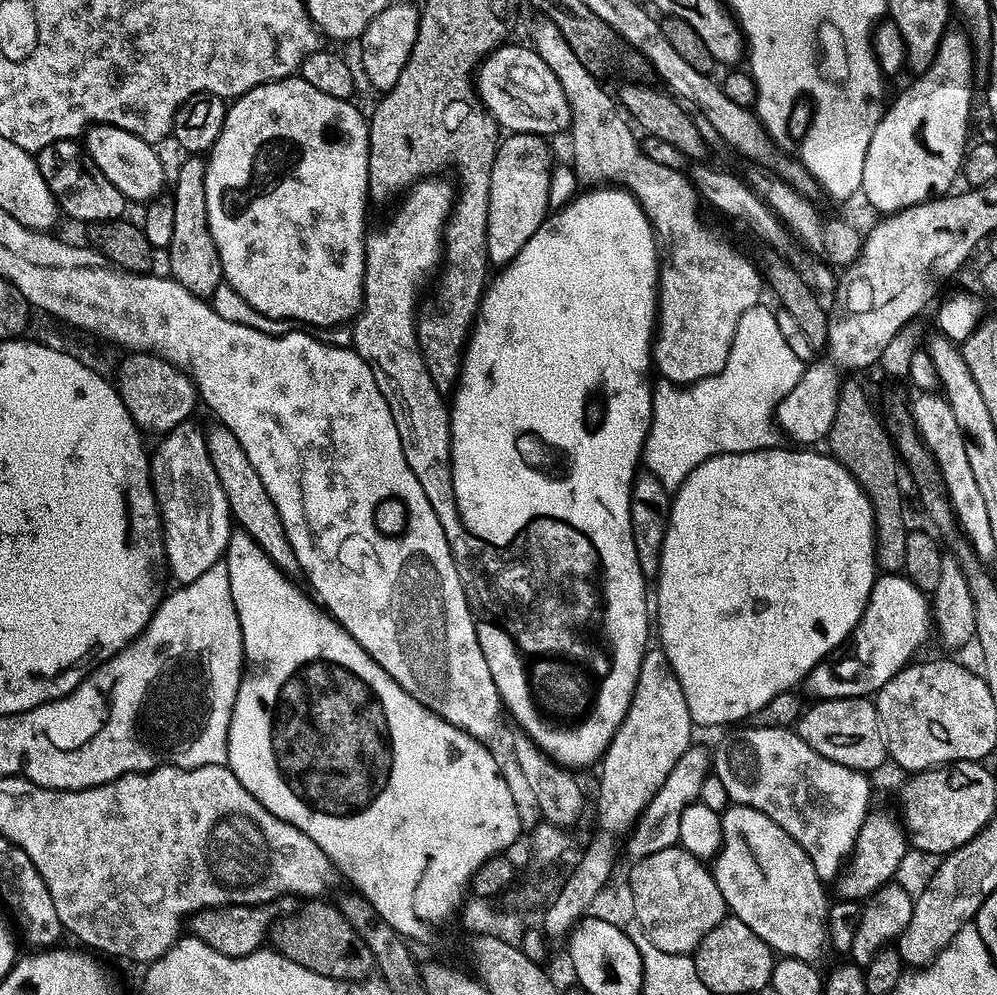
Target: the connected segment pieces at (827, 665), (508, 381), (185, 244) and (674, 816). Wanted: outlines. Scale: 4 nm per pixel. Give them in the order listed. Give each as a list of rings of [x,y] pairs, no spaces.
[[[880,574],[872,583],[872,593],[864,608],[858,626],[848,637],[846,643],[835,654],[813,666],[802,681],[802,689],[813,701],[850,698],[851,696],[871,697],[894,674],[901,672],[913,663],[916,651],[928,640],[928,631],[933,631],[934,617],[930,611],[930,600],[926,593],[903,574]]]
[[[596,186],[573,196],[563,208],[549,215],[534,234],[534,238],[530,238],[530,242],[522,246],[520,253],[510,263],[497,271],[500,272],[497,276],[495,273],[491,277],[490,286],[485,288],[484,297],[480,299],[480,308],[476,311],[476,323],[472,325],[466,341],[464,360],[460,363],[460,379],[450,396],[454,492],[462,522],[466,522],[468,529],[487,544],[504,550],[504,540],[508,540],[508,536],[512,536],[512,532],[516,532],[516,528],[520,528],[520,524],[528,520],[528,516],[536,516],[536,512],[548,512],[548,516],[564,516],[564,520],[572,520],[576,528],[584,528],[584,532],[588,532],[588,536],[596,540],[600,556],[604,556],[604,572],[608,572],[608,612],[519,612],[515,606],[477,607],[474,612],[478,642],[490,666],[494,684],[498,686],[503,707],[512,711],[513,718],[524,727],[521,728],[523,735],[529,736],[544,755],[572,770],[577,770],[583,764],[595,765],[603,757],[618,726],[622,726],[626,718],[634,686],[638,682],[642,658],[650,647],[650,592],[649,589],[648,592],[644,589],[646,577],[638,566],[638,554],[634,550],[630,494],[642,460],[644,439],[652,425],[653,385],[648,384],[648,371],[651,373],[654,368],[652,342],[657,321],[662,264],[661,257],[656,257],[656,248],[658,249],[658,237],[652,230],[652,223],[631,192],[619,186]]]
[[[188,154],[183,158],[185,160],[176,172],[176,181],[173,184],[171,181],[170,184],[174,234],[166,249],[169,268],[167,271],[171,279],[177,280],[190,294],[210,298],[224,280],[224,271],[218,258],[218,246],[214,246],[214,238],[210,234],[210,222],[206,214],[206,160],[200,154]]]
[[[689,746],[680,761],[670,770],[666,782],[658,790],[652,801],[644,807],[639,820],[634,825],[634,831],[627,837],[626,848],[633,861],[654,854],[658,850],[673,847],[680,838],[680,823],[686,806],[697,803],[701,799],[700,791],[704,788],[704,779],[710,776],[710,752],[704,748]]]

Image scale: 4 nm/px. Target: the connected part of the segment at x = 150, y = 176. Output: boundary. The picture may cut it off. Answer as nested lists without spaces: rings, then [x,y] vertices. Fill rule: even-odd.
[[[93,124],[82,137],[82,147],[94,162],[94,166],[98,166],[98,170],[102,170],[102,174],[106,174],[106,178],[110,178],[110,182],[114,182],[114,186],[118,186],[125,201],[151,202],[163,193],[160,192],[163,188],[165,191],[164,164],[160,161],[159,154],[156,153],[157,149],[142,138],[138,138],[118,126]]]

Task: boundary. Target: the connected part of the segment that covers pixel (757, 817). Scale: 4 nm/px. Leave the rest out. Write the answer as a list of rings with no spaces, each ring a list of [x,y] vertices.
[[[733,803],[732,808],[723,809],[720,825],[722,826],[722,834],[724,835],[724,843],[721,844],[719,852],[714,857],[714,875],[718,882],[718,890],[722,890],[724,895],[724,903],[727,911],[731,915],[737,916],[742,922],[746,922],[746,926],[750,926],[750,930],[754,930],[754,934],[758,934],[758,938],[762,938],[764,942],[769,944],[773,953],[779,954],[781,957],[793,956],[799,960],[809,962],[820,962],[824,956],[824,948],[829,947],[828,943],[828,911],[830,909],[830,899],[828,900],[828,892],[825,881],[814,870],[814,866],[810,862],[810,858],[806,854],[806,850],[794,838],[790,838],[790,834],[786,834],[786,830],[782,830],[782,826],[778,826],[778,822],[774,822],[774,818],[770,818],[766,814],[762,814],[762,810],[751,808],[745,804]]]

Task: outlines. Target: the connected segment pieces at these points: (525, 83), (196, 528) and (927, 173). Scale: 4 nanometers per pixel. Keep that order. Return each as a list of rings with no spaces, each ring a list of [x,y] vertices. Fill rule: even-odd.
[[[512,43],[496,48],[475,73],[477,95],[485,111],[491,114],[501,129],[506,128],[504,130],[509,133],[532,133],[545,138],[567,133],[571,129],[572,111],[562,84],[535,48]]]
[[[193,422],[179,424],[167,433],[151,453],[152,489],[164,524],[164,558],[167,571],[183,586],[194,582],[210,566],[221,563],[234,530],[232,511],[226,502],[226,490],[214,474],[205,429]]]
[[[949,30],[945,32],[942,42],[938,46],[938,54],[934,58],[934,62],[930,66],[930,70],[919,73],[915,77],[916,80],[896,101],[887,105],[884,117],[878,122],[878,126],[874,130],[874,138],[870,138],[870,146],[866,150],[866,162],[862,166],[862,182],[860,183],[860,192],[862,196],[868,199],[868,204],[874,211],[880,212],[876,214],[891,214],[893,212],[901,212],[915,204],[925,203],[927,200],[935,200],[937,196],[942,196],[953,191],[952,183],[958,180],[962,172],[962,165],[966,155],[966,149],[969,147],[968,140],[968,119],[972,116],[972,80],[974,81],[974,57],[972,54],[972,44],[968,41],[968,37],[960,30]]]

